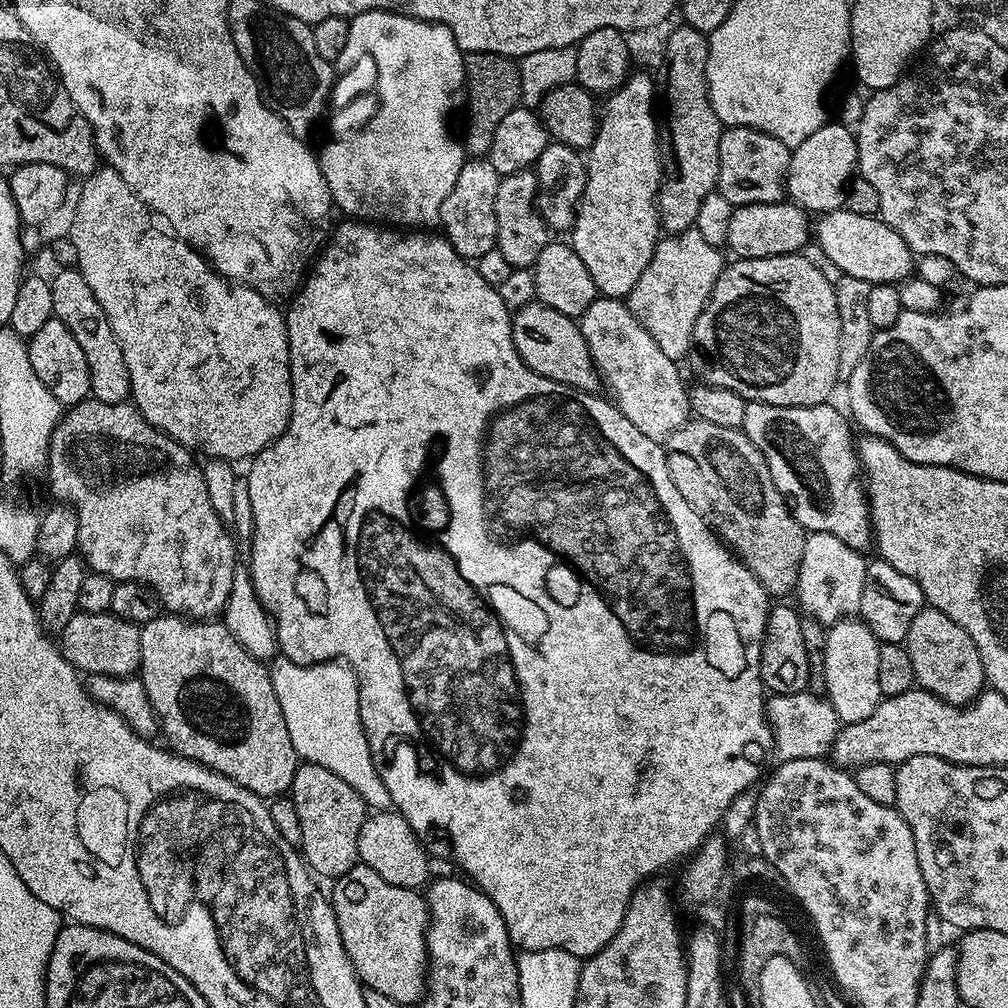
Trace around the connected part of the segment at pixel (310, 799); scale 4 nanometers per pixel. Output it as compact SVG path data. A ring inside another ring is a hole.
M301 763L294 774L290 789L294 810L298 810L298 823L302 826L302 838L298 848L304 863L317 877L335 878L346 874L359 861L358 830L366 815L366 806L358 794L338 774L326 770L326 766Z

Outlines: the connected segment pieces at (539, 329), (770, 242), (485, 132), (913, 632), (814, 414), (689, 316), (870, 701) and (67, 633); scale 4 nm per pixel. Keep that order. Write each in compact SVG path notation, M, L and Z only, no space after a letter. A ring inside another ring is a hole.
M533 300L513 313L512 337L519 357L536 374L583 392L593 393L599 389L599 372L589 357L589 347L579 323L573 317Z
M787 201L737 205L731 214L727 247L737 259L795 255L812 236L812 222L803 208Z
M469 52L464 58L466 94L468 92L468 133L462 137L465 153L472 158L487 157L494 142L498 122L521 103L520 66L511 56L489 52Z
M924 607L918 618L910 622L906 647L914 666L916 684L925 692L941 696L947 704L963 706L972 703L985 691L984 667L978 646L974 646L974 638L970 638L970 634L966 634L958 622L946 618L946 614L936 608Z
M748 402L742 431L750 438L750 442L754 442L754 446L758 446L762 458L766 458L770 478L774 478L774 486L784 495L789 510L805 533L834 534L834 538L842 538L846 546L864 550L867 544L869 547L873 543L874 533L872 518L868 514L868 498L866 484L862 479L860 457L856 455L857 441L854 436L852 440L853 425L849 417L830 405L831 403L825 402L805 408L787 408Z
M694 230L665 235L657 239L656 249L642 270L642 278L634 282L634 290L626 297L629 310L638 322L662 346L666 358L680 362L692 349L694 326L698 314L706 306L718 278L726 267L726 259L719 247Z
M859 618L837 620L827 629L822 676L824 688L828 691L826 699L832 704L841 725L862 722L862 718L870 718L870 714L878 710L882 699L878 686L880 645L875 634Z
M77 610L58 633L58 647L66 662L73 664L77 672L88 676L130 676L140 667L140 628L129 620L118 618L110 610L98 614Z

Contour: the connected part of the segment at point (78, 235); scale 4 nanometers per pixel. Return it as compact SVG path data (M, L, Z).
M97 167L91 176L83 181L80 188L80 201L76 204L76 213L72 216L72 233L70 239L76 251L75 267L79 268L82 278L90 290L94 290L94 298L98 298L98 306L106 314L110 322L110 330L114 330L114 338L118 338L118 346L122 346L122 358L126 358L126 370L130 370L130 386L132 387L131 403L144 415L146 422L158 430L174 438L183 448L214 460L251 461L266 446L273 444L286 430L292 417L292 379L290 378L290 346L288 345L288 321L285 313L276 309L277 305L258 294L252 288L233 286L225 280L209 261L205 260L193 245L181 240L171 231L163 232L156 223L157 217L151 208L142 203L138 194L122 182L122 178L112 168Z

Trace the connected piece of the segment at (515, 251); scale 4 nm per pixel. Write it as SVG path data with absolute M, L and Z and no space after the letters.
M525 170L500 177L498 198L494 198L494 218L496 219L496 247L509 269L531 269L538 254L550 243L550 229L536 210L536 196L540 183L535 171Z

